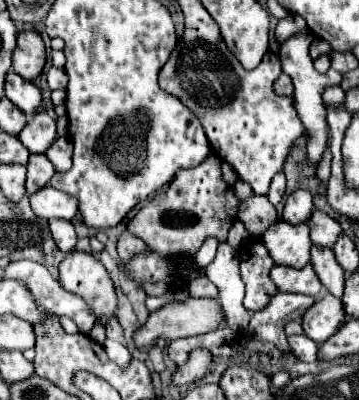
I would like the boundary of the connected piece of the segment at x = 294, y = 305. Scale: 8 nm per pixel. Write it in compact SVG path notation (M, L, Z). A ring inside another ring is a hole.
M277 292L271 298L271 304L267 308L261 308L253 314L249 322L249 336L255 340L269 340L283 352L289 352L287 346L287 334L285 334L285 324L301 318L303 312L315 302L315 298L305 296L305 294L281 294Z

